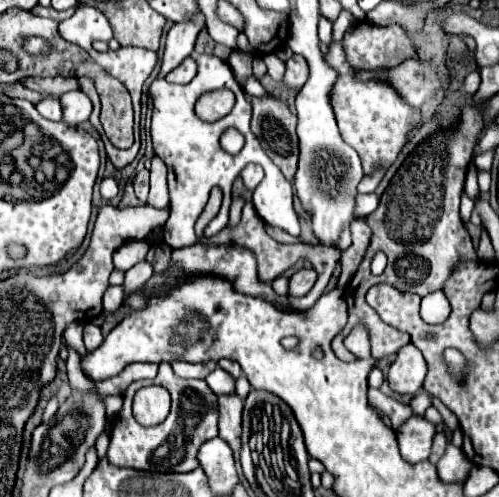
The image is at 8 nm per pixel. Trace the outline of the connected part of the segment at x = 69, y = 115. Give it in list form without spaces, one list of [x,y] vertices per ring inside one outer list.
[[[72,90],[72,92],[62,94],[60,96],[60,106],[62,106],[64,122],[68,126],[78,126],[78,124],[86,122],[90,112],[92,112],[90,98],[80,90]]]

